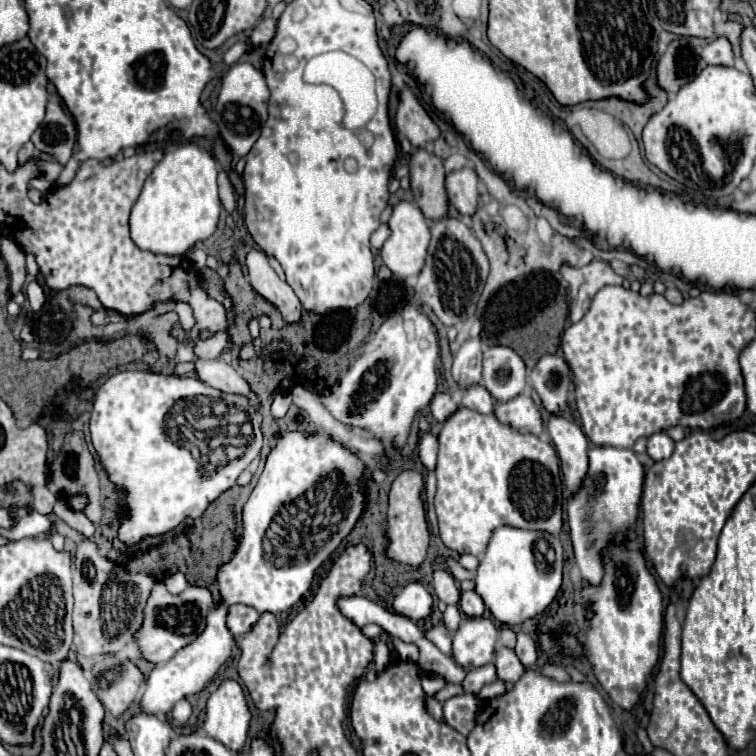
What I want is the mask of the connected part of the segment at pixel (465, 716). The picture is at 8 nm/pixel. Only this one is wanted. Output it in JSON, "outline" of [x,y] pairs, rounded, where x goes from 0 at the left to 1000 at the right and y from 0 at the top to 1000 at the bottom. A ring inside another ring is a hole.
{"outline":[[[619,917],[614,925],[595,925],[587,930],[587,954],[608,967],[614,975],[622,972],[624,962],[630,959],[632,946],[632,925]]]}

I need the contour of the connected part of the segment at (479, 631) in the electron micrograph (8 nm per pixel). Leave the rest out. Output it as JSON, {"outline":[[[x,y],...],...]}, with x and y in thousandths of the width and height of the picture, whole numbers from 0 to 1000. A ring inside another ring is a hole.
{"outline":[[[646,816],[616,819],[598,845],[598,864],[603,877],[616,885],[638,882],[653,874],[659,851],[659,832]]]}

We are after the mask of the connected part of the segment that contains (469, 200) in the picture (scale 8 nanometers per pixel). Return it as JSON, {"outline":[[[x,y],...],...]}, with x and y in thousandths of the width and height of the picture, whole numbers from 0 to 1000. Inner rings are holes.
{"outline":[[[614,221],[614,224],[593,229],[590,231],[590,255],[593,255],[595,271],[601,271],[608,284],[624,284],[632,274],[632,231],[630,231],[630,226],[622,221]]]}

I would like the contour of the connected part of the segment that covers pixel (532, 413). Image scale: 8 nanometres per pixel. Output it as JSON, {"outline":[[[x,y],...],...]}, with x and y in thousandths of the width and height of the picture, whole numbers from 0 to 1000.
{"outline":[[[696,520],[685,522],[683,528],[675,528],[669,533],[661,533],[661,530],[653,533],[653,549],[661,560],[669,560],[690,573],[714,575],[717,565],[720,565],[709,533]]]}

